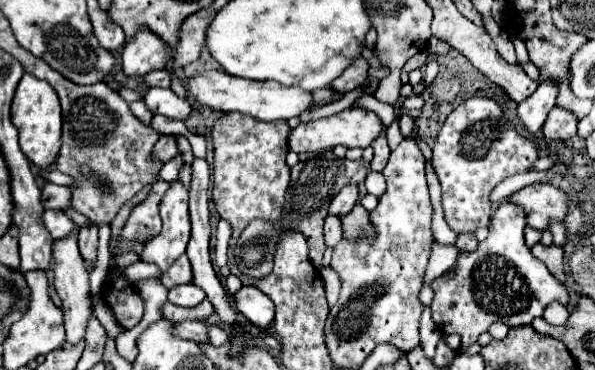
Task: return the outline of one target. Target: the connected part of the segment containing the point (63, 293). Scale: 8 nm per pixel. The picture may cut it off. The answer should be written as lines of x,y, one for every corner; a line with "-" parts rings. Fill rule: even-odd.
70,235
68,239
58,239
52,245
52,257
54,257
54,285
58,291
58,297
62,301
62,313
64,313
64,327
66,327
66,341
76,345
84,339
88,319
92,317
92,295
90,295
90,281
84,259
80,259
76,235

